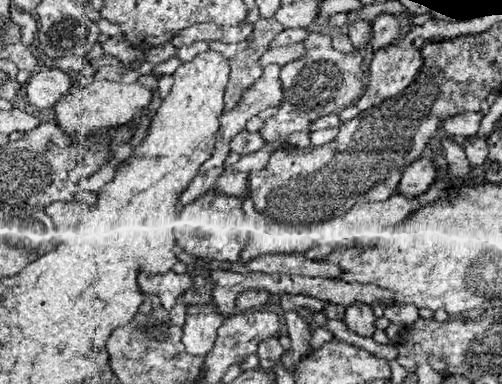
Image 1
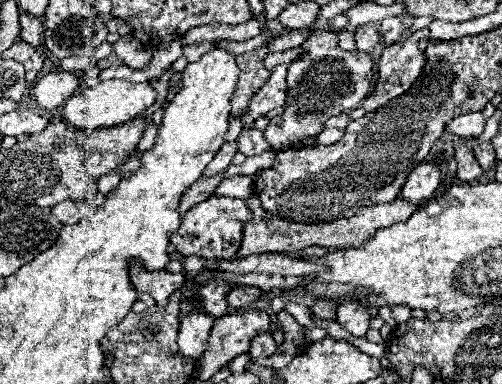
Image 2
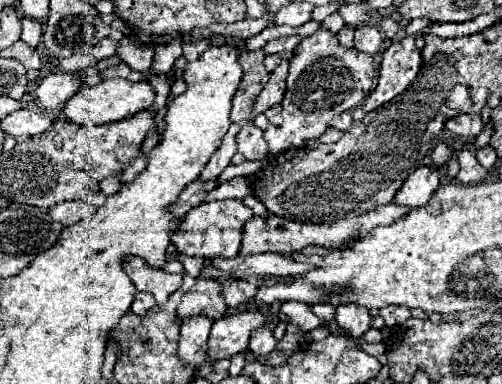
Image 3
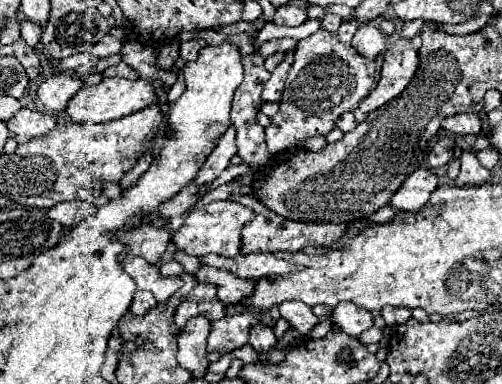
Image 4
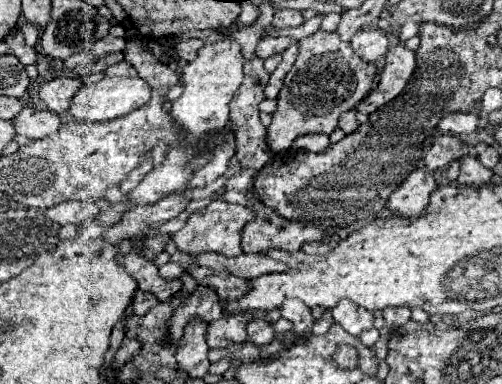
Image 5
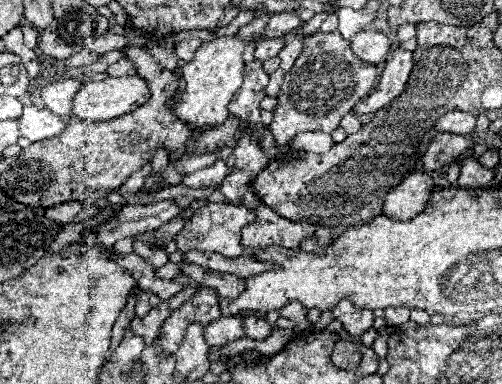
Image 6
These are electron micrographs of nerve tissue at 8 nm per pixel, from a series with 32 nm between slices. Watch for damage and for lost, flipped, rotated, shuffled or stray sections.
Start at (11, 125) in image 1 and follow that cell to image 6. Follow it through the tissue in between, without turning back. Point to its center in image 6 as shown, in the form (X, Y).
(39, 125)

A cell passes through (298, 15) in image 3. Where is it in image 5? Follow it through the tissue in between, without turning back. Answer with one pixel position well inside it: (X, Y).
(283, 19)

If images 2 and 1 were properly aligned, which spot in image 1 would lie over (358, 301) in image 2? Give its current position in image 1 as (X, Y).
(365, 302)

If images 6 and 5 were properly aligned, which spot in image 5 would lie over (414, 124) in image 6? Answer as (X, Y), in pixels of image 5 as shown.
(414, 124)

